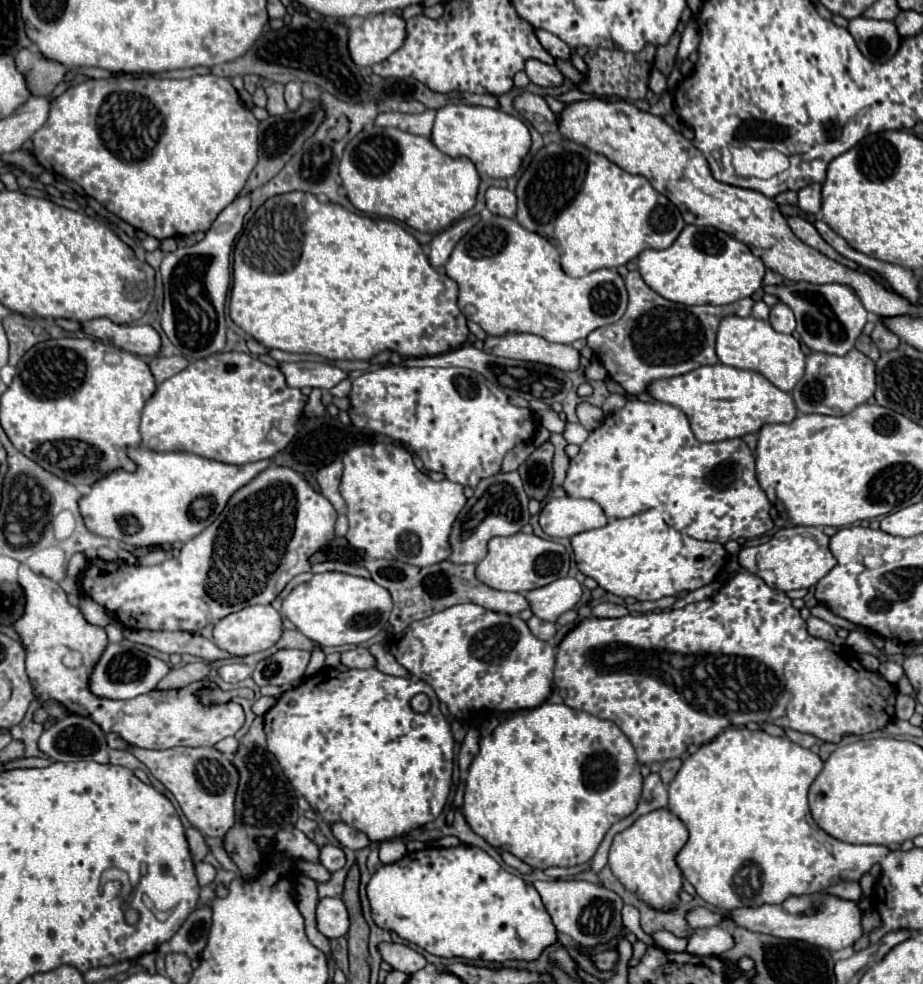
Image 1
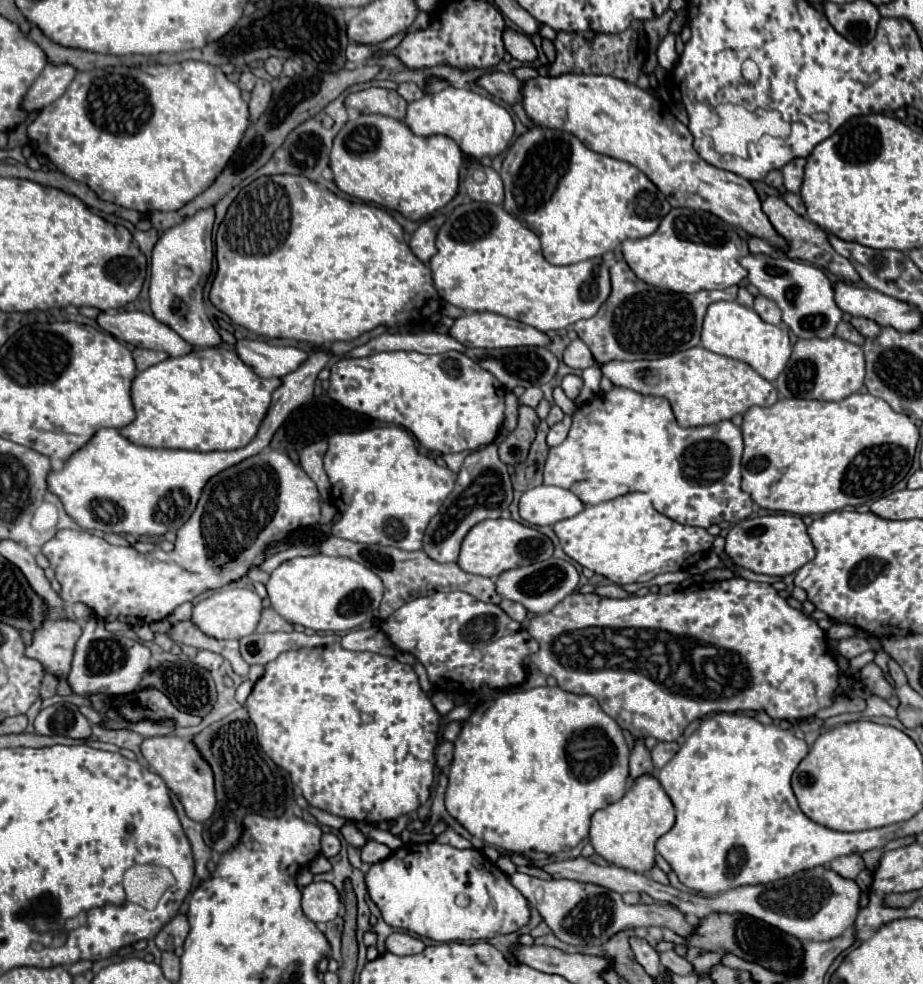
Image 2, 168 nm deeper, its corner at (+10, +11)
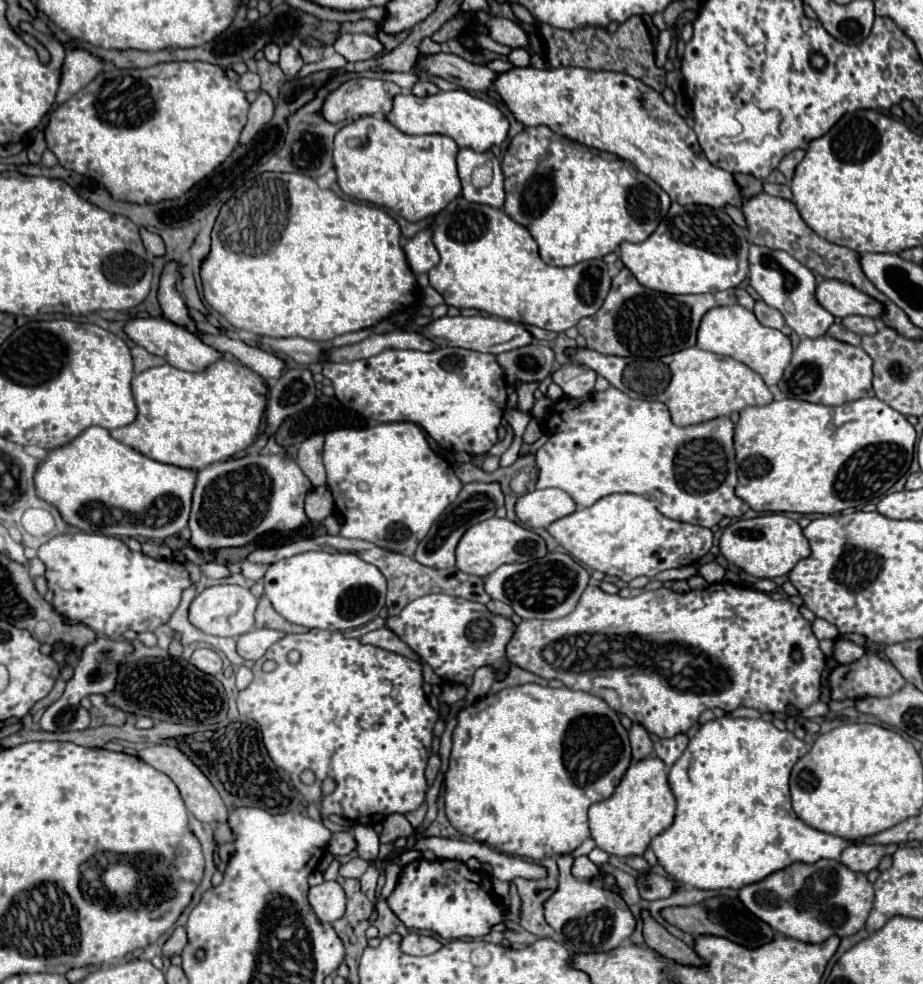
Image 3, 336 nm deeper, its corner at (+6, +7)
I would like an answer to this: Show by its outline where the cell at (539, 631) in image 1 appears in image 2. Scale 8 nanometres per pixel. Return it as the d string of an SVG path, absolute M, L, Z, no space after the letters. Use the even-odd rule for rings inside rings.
M504 599L504 601L500 603L500 607L502 607L514 621L518 621L518 623L526 623L526 621L528 621L528 611L526 611L520 603L514 603L514 601Z

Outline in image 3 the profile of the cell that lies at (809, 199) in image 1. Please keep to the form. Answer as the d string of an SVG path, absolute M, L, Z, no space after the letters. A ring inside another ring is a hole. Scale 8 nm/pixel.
M796 149L796 151L792 151L792 153L788 153L782 161L780 161L780 165L778 165L778 169L782 171L782 175L790 181L792 179L792 175L794 175L794 169L796 169L796 165L802 161L802 157L804 157L804 151L802 149Z

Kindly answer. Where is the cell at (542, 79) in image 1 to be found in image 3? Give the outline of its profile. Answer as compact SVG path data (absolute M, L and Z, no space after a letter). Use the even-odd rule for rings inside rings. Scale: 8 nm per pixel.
M480 11L478 13L478 21L480 21L480 25L484 25L488 29L488 35L494 41L502 43L502 45L508 45L512 49L528 45L526 33L514 21L510 21L506 17L490 17L488 13Z

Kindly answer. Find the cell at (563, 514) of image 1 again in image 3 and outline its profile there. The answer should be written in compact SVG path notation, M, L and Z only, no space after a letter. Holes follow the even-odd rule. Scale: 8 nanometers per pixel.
M536 489L516 501L516 517L530 529L548 527L552 521L574 511L576 503L562 489Z

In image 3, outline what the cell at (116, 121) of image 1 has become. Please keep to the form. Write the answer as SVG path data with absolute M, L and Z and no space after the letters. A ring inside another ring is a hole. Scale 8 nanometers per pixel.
M172 61L172 63L158 63L158 65L146 67L146 69L116 69L116 67L112 67L112 69L104 71L102 75L98 75L92 83L88 83L84 89L80 89L80 93L70 97L64 105L60 105L50 115L50 123L46 127L46 143L48 143L50 151L58 157L62 167L96 179L98 183L108 187L114 197L120 197L122 201L132 201L132 203L158 203L162 199L182 197L192 185L196 185L196 181L200 181L208 173L212 173L212 169L216 169L234 151L234 147L238 145L240 131L246 125L248 107L250 107L250 103L246 101L246 93L238 89L236 81L230 81L226 77L224 69L220 69L218 65L212 65L212 63L204 63L204 61L196 61L196 63L182 61L182 63L178 63L178 61Z

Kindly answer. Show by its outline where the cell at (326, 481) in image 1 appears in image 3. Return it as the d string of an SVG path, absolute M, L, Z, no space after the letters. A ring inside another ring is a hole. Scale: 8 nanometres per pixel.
M317 434L308 437L300 449L298 449L298 457L296 463L300 465L302 473L310 479L310 483L314 487L326 485L326 471L322 465L322 449L324 446L324 436Z

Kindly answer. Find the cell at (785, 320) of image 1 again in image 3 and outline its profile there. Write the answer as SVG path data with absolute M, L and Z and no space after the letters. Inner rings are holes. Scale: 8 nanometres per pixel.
M756 301L756 307L754 307L754 315L756 319L766 325L766 327L774 327L774 329L782 329L784 327L784 317L778 309L774 307L768 307L764 301Z

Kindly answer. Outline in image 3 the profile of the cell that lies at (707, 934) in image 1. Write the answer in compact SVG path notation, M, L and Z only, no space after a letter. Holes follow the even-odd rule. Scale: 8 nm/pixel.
M570 855L561 856L557 861L562 875L560 875L558 891L544 905L546 921L574 953L610 951L610 949L622 945L624 939L632 935L636 921L634 921L626 901L620 895L600 887L598 883L578 881L576 877L572 877L573 861L574 858Z

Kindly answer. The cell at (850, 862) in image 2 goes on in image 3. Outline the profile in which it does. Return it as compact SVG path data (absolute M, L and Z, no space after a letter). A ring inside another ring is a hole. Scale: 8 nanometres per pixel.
M872 843L850 845L848 849L842 851L840 861L852 871L868 873L878 867L884 855L894 855L894 851L896 851L896 845L872 845Z

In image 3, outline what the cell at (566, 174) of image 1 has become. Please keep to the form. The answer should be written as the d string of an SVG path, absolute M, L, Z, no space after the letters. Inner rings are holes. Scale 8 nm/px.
M544 125L524 127L516 137L512 137L502 159L502 171L506 187L504 211L530 231L538 243L542 261L554 267L570 267L580 261L604 257L616 251L622 241L646 241L654 233L656 225L664 219L672 203L660 185L656 185L648 175L640 173L630 161L580 145Z

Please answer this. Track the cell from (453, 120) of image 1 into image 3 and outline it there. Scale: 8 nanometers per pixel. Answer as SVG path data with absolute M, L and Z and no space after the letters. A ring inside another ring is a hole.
M464 89L438 91L436 95L428 95L428 97L400 93L394 97L392 111L386 115L386 119L394 127L398 127L402 133L408 133L408 135L440 133L454 139L458 147L468 147L480 153L488 151L492 145L500 145L508 135L508 121L502 115L502 111L496 105L480 97L474 97Z

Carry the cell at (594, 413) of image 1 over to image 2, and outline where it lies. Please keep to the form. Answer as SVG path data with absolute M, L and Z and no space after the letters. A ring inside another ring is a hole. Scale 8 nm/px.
M566 375L562 379L562 389L568 395L568 399L576 401L576 397L580 395L580 389L582 389L582 379L576 377L576 375Z

